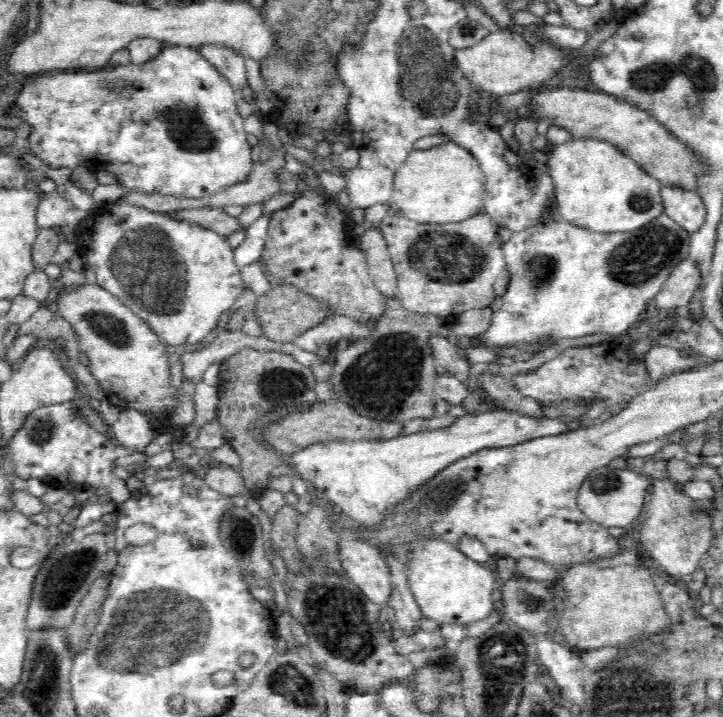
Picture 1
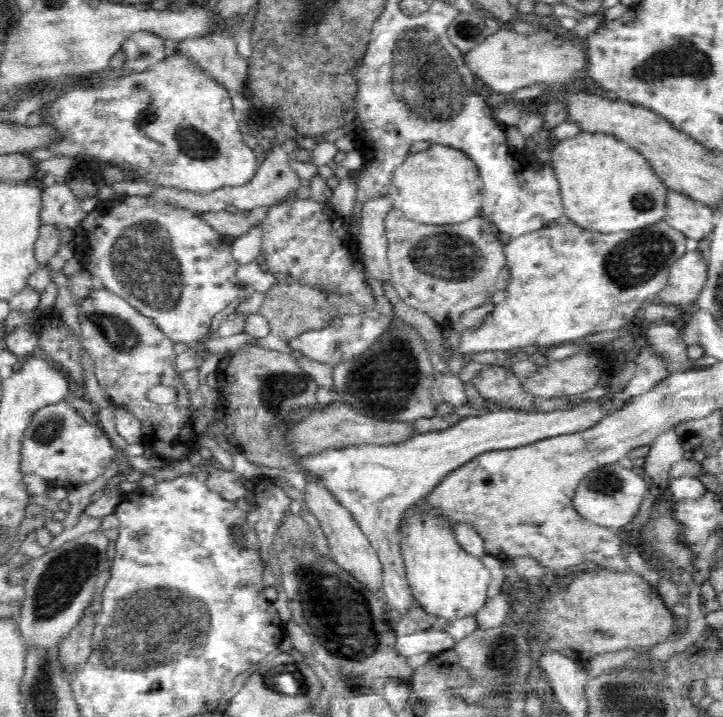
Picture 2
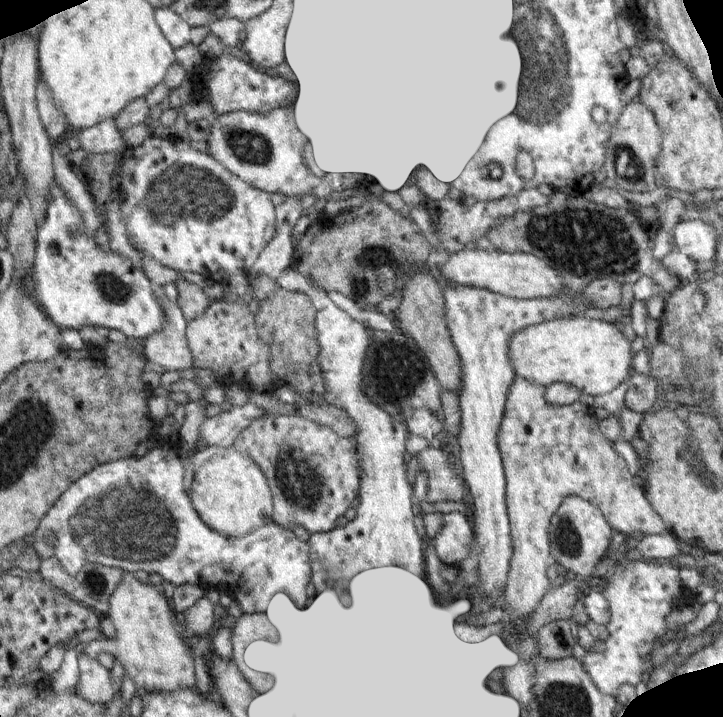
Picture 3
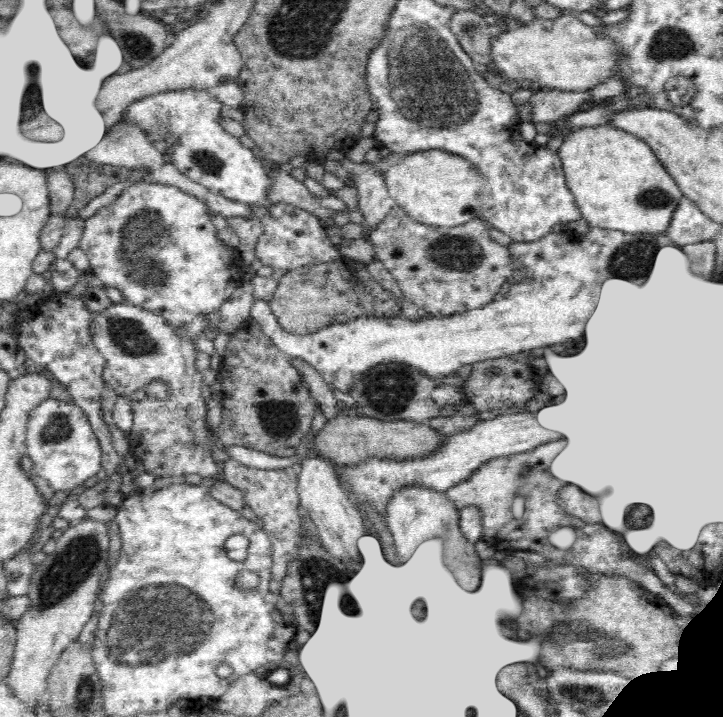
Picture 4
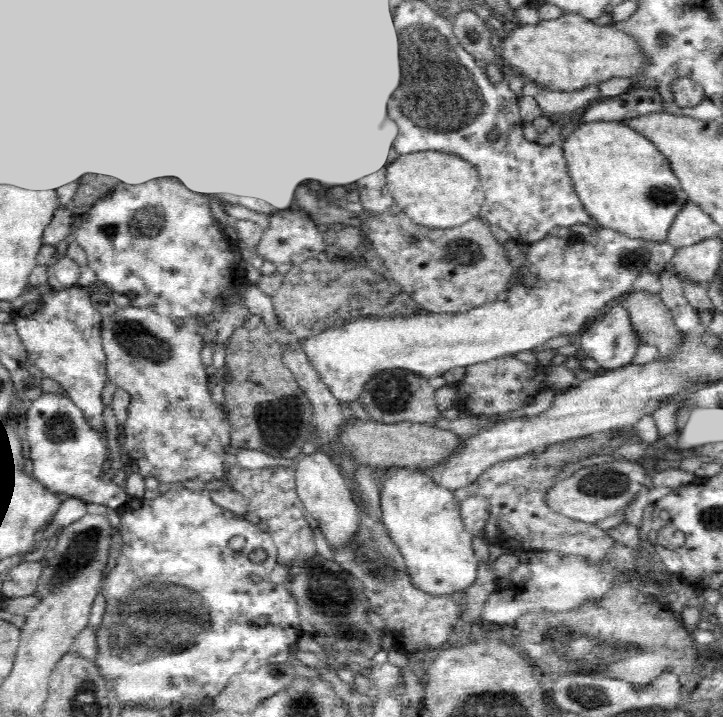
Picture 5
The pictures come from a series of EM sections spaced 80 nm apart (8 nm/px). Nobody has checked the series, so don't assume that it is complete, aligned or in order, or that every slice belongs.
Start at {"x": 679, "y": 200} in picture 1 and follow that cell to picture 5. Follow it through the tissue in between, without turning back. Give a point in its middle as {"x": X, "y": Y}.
{"x": 692, "y": 225}

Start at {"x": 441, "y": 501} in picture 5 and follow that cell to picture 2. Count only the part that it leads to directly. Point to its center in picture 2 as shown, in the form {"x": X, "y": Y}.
{"x": 448, "y": 582}

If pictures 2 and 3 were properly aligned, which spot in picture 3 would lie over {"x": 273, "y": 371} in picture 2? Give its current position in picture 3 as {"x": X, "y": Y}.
{"x": 339, "y": 272}

